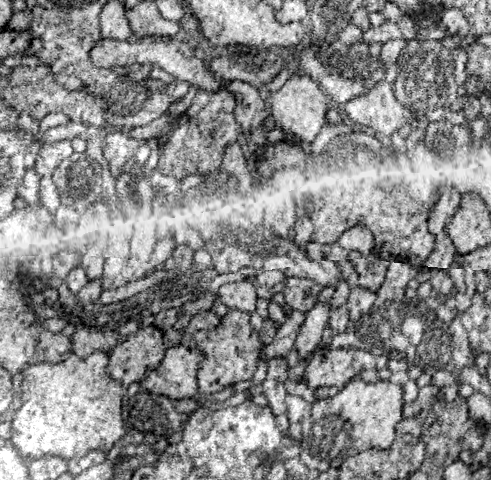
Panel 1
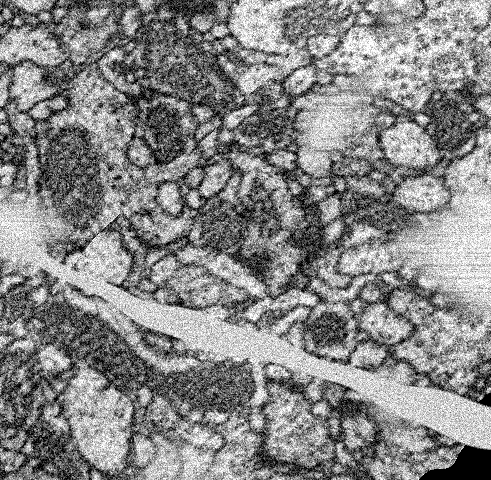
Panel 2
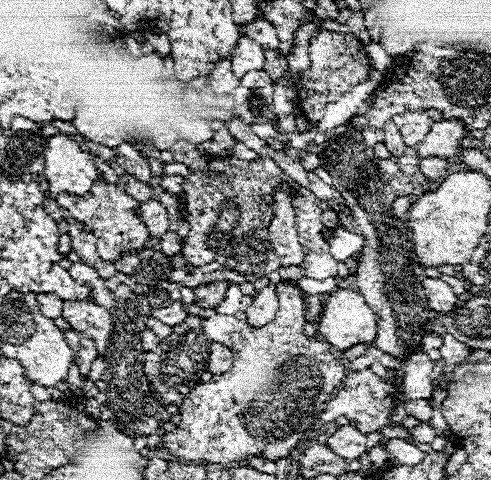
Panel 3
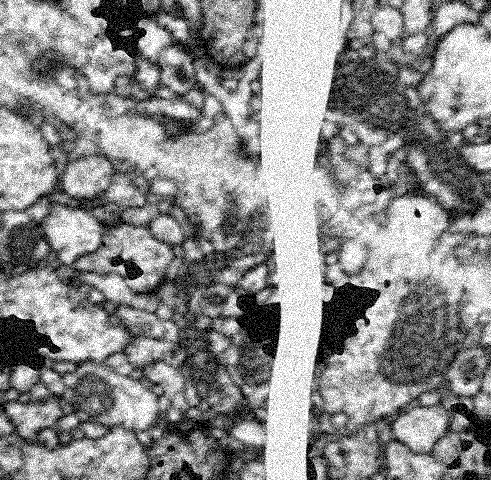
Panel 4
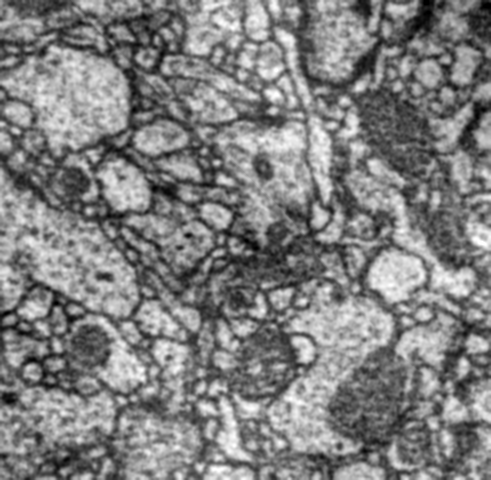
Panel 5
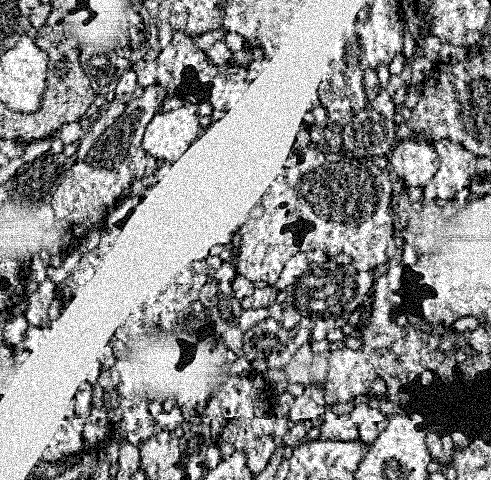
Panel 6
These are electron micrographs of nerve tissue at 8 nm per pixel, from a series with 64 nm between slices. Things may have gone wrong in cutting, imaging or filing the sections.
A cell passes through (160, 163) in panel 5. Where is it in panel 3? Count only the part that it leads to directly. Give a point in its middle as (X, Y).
(129, 157)

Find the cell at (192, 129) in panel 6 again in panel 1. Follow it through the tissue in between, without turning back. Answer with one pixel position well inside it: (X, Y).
(300, 107)

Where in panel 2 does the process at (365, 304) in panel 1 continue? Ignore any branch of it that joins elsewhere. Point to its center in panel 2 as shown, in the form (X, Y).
(200, 113)

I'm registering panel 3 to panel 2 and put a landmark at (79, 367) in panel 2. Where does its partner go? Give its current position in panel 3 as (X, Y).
(429, 272)

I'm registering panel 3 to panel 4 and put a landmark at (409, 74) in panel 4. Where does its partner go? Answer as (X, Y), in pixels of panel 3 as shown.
(408, 186)

